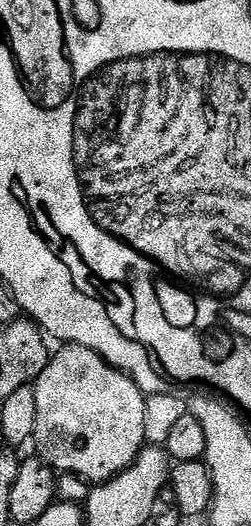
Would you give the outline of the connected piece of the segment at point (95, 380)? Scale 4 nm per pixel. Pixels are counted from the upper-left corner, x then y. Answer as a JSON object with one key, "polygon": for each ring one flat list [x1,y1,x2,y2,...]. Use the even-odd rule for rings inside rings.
{"polygon":[[76,343,70,345,63,345,58,348,60,351,50,356,47,360,47,368,39,374,38,379,35,380,33,386,35,389,35,396,37,397,37,425,35,426,35,433,33,436,33,447,36,447,38,458,42,459,44,463,48,463,51,470,58,473,64,471,65,473,73,473,77,477,87,480,92,485,100,483,108,483,112,477,119,474,124,467,129,466,134,461,136,455,143,450,147,439,147,403,142,389,135,384,134,379,129,375,118,371,116,367,110,367,99,354,93,349,85,349]]}

